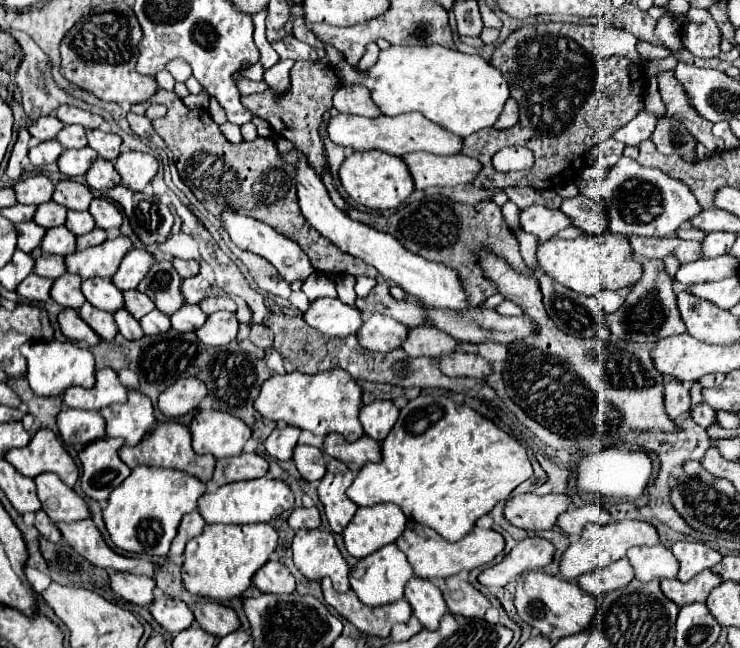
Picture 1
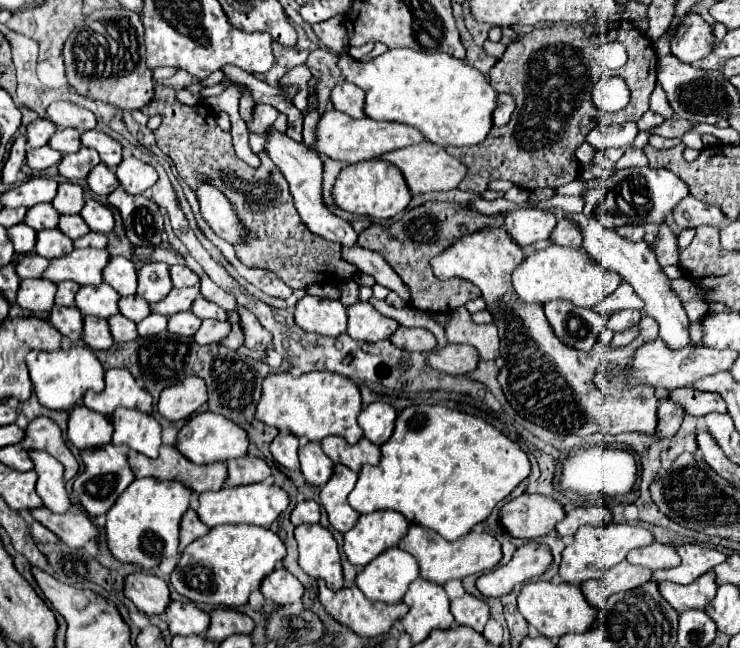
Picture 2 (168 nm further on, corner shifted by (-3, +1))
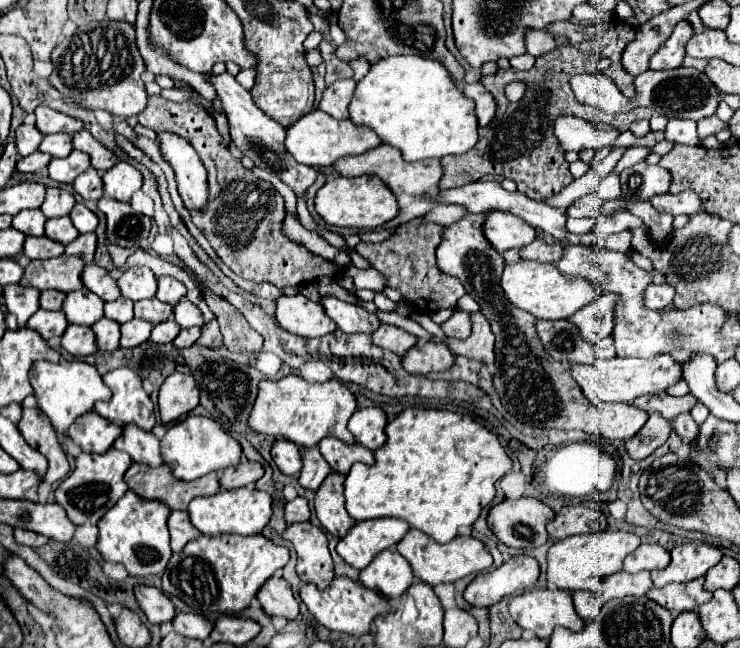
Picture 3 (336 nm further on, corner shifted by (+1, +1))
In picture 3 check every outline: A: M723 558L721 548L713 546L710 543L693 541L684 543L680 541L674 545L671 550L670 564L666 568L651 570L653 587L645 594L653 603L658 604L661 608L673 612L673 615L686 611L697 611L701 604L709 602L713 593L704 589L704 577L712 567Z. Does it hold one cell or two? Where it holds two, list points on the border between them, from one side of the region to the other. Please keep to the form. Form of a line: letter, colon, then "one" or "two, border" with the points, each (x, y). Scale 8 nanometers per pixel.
A: two, border (703, 578), (692, 579), (689, 582), (669, 582), (661, 587), (653, 587)

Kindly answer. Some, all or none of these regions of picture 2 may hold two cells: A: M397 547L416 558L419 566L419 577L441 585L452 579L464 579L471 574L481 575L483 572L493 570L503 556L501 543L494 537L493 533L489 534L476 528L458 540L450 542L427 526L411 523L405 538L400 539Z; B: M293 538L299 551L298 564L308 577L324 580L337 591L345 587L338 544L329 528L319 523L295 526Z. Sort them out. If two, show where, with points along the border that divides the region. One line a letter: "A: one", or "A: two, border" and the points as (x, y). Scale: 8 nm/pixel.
A: one
B: one

